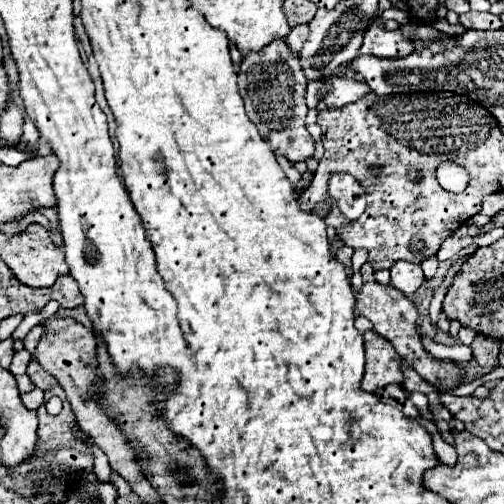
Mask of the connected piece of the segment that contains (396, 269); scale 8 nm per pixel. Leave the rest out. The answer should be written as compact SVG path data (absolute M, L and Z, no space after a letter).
M396 261L390 269L390 275L392 275L390 285L406 295L412 295L424 281L424 273L420 265L408 261Z

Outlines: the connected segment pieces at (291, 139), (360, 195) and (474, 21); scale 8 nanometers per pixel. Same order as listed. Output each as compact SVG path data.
M276 39L270 45L266 45L260 51L252 51L246 53L240 65L240 73L238 73L238 87L240 87L240 95L244 99L244 107L246 107L246 115L250 117L250 121L258 127L260 135L264 137L264 141L272 147L272 151L276 155L284 155L288 161L296 163L296 161L306 161L314 155L314 139L310 137L304 117L306 117L306 77L304 73L300 73L300 63L298 63L298 55L294 55L288 45L284 43L284 39Z
M334 173L328 181L328 193L346 219L354 221L364 213L366 191L350 173Z
M468 11L460 15L460 23L466 29L500 29L502 27L502 21L498 15L478 13L478 11Z

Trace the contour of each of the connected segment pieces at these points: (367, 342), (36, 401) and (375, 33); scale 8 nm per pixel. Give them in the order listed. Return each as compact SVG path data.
M374 331L364 333L364 349L366 349L366 371L362 377L364 391L376 391L390 383L402 385L402 359L394 351L392 343L380 337Z
M39 388L28 393L21 393L20 396L24 405L30 410L37 410L44 402L44 392Z
M376 19L368 33L364 35L364 43L360 47L362 55L374 55L380 59L402 59L414 53L414 43L404 39L400 31L386 31L382 21Z

